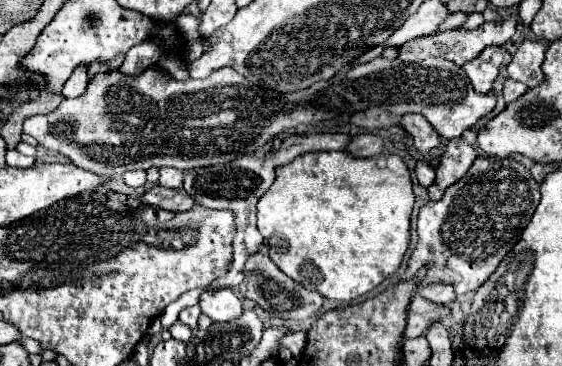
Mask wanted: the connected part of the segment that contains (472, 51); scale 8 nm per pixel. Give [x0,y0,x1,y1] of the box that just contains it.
[397,16,517,66]

